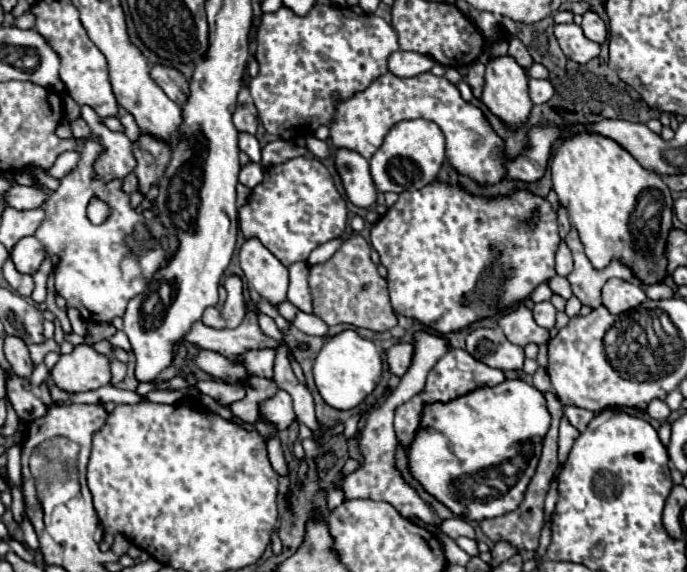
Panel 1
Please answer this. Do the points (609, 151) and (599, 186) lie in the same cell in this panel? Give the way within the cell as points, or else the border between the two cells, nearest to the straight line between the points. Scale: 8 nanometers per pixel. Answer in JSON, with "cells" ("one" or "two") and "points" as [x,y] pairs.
{"cells":"one","points":[[603,169]]}

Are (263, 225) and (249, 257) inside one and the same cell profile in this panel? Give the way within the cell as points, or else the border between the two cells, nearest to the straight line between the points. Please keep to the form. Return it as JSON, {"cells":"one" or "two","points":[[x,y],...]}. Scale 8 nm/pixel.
{"cells":"two","points":[[242,240],[259,239],[260,243],[276,259],[279,259],[282,265],[288,268]]}

